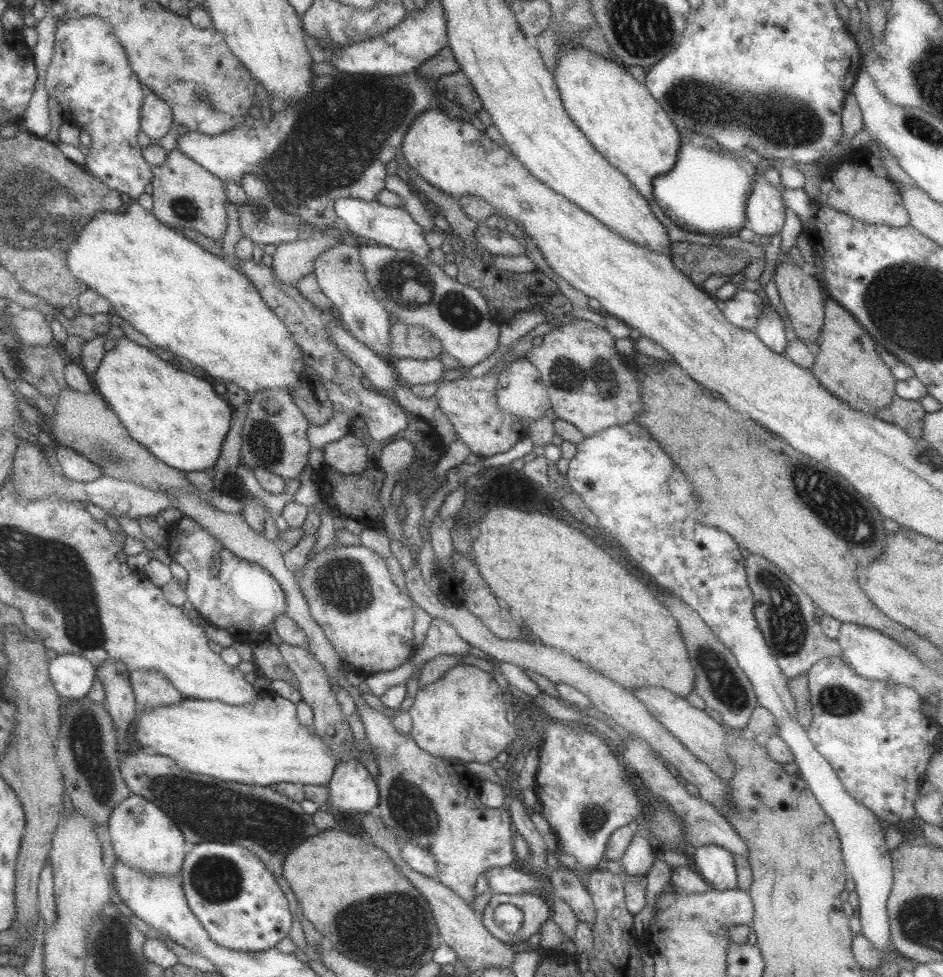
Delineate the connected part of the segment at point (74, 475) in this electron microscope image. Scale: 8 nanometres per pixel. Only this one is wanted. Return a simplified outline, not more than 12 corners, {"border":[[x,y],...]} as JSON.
{"border":[[61,445],[55,460],[71,480],[86,483],[101,469],[85,456]]}

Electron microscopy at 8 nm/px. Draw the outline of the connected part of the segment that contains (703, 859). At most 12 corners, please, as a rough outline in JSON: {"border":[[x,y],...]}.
{"border":[[720,846],[694,847],[693,870],[707,888],[737,888],[732,853]]}

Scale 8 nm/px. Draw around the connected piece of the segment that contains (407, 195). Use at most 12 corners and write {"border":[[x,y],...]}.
{"border":[[395,174],[383,188],[404,200],[404,209],[429,236],[432,216],[422,197]]}

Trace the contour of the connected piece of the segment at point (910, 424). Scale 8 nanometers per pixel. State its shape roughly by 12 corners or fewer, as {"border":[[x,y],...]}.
{"border":[[894,394],[873,416],[922,438],[925,413],[919,401]]}

